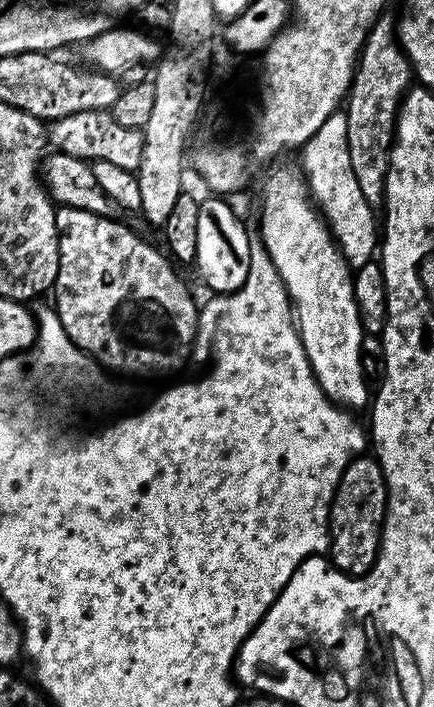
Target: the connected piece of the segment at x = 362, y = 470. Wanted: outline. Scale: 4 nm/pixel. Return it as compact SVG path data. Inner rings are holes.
M356 457L344 468L339 485L329 504L326 531L329 535L328 556L340 570L352 570L362 559L373 557L379 547L379 524L383 521L383 508L387 497L384 474L379 461L373 457Z

